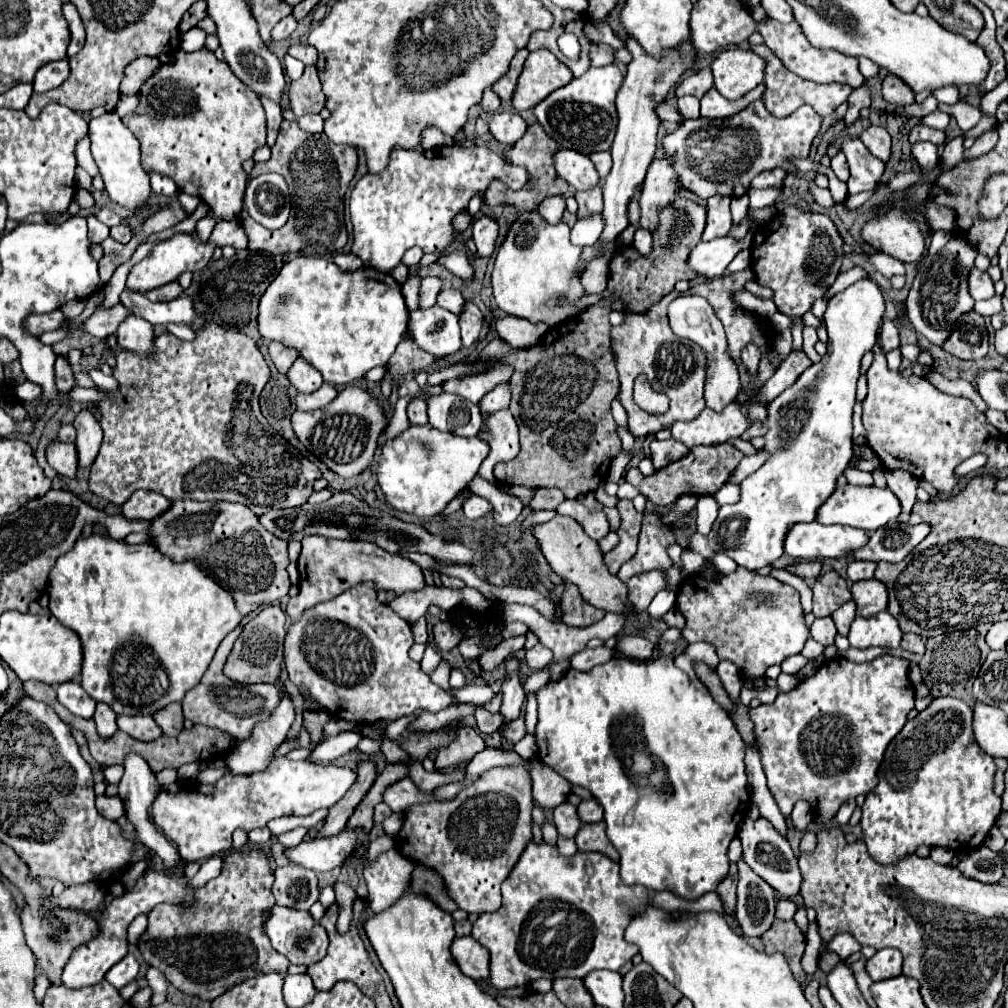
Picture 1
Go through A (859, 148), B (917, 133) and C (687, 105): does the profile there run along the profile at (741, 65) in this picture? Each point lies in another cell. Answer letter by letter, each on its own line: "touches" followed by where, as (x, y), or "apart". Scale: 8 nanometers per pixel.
A: apart
B: apart
C: apart

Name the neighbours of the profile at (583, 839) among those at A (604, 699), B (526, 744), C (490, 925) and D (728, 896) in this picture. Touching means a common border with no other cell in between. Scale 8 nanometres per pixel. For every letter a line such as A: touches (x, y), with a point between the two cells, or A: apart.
A: touches (611, 841)
B: apart
C: touches (600, 853)
D: apart

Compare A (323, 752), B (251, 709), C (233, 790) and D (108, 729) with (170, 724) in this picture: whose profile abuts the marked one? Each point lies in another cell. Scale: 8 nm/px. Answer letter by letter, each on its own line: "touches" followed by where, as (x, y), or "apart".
A: apart
B: touches (182, 711)
C: apart
D: apart

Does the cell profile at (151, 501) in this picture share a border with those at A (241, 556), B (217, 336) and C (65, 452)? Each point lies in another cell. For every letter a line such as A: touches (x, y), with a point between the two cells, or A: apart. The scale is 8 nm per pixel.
A: touches (161, 513)
B: touches (150, 491)
C: apart

